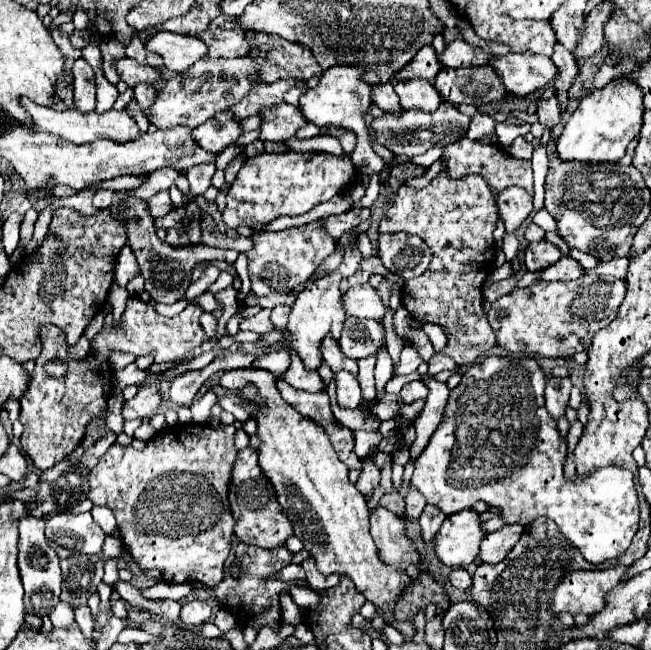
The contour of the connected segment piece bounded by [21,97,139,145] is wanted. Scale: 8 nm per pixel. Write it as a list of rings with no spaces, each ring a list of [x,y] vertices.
[[[25,97],[21,99],[23,107],[31,113],[35,125],[31,127],[31,131],[45,131],[45,133],[51,133],[51,135],[57,135],[57,137],[63,137],[63,139],[69,139],[73,143],[91,143],[95,139],[111,139],[115,143],[127,143],[127,141],[135,141],[135,137],[139,135],[139,129],[137,129],[137,123],[127,115],[127,111],[105,111],[105,113],[97,113],[97,111],[91,111],[91,113],[79,113],[75,109],[69,109],[69,111],[61,111],[61,109],[51,109],[51,107],[41,107],[41,105],[35,105],[33,101],[27,101]]]

